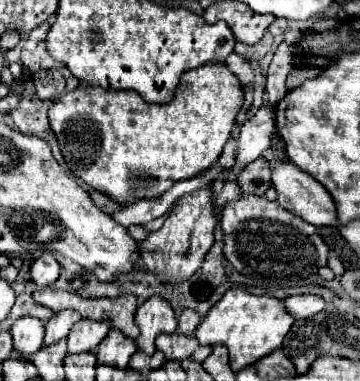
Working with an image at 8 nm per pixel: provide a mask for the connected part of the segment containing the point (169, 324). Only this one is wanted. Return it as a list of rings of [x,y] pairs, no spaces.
[[[159,295],[149,297],[143,305],[137,307],[135,323],[141,329],[135,343],[143,353],[149,355],[155,353],[155,337],[159,333],[173,333],[177,329],[177,319],[169,301]]]

